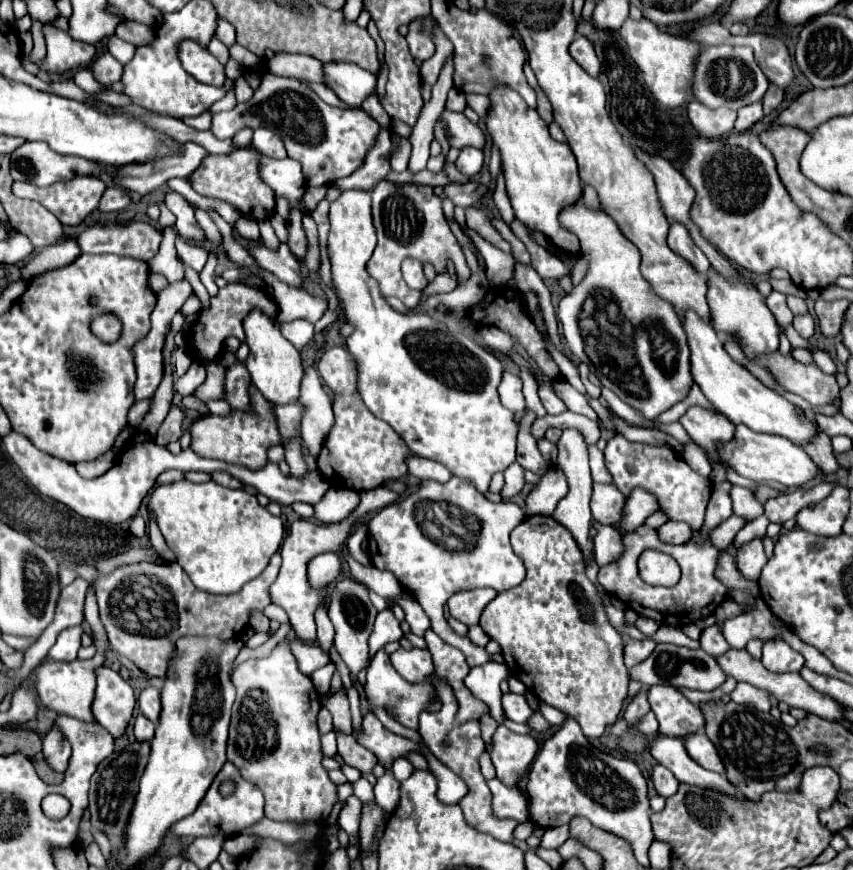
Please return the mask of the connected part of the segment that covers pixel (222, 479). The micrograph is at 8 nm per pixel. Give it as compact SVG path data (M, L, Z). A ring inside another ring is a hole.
M212 472L210 476L212 476L212 480L214 480L216 484L222 484L222 486L226 486L226 488L242 488L240 480L236 480L234 476L230 476L230 474L226 474L226 472Z

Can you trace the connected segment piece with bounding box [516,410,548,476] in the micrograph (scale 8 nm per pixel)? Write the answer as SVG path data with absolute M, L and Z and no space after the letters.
M528 410L526 416L524 416L522 422L520 422L520 434L518 434L518 458L516 458L516 462L518 462L524 470L530 470L530 472L542 476L542 474L548 470L548 466L546 466L542 454L538 452L538 446L536 446L534 436L530 434L530 424L534 422L534 418L536 418L536 414L534 414L532 410Z

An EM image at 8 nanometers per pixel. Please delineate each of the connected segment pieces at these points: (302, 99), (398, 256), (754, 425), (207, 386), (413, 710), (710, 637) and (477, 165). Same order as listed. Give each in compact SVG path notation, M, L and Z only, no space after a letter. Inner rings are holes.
M270 72L262 76L258 90L248 102L240 102L228 112L213 114L210 132L220 140L230 140L244 128L268 128L276 132L288 156L302 164L306 186L330 186L334 180L350 176L362 164L366 150L374 144L378 134L378 122L364 110L328 106L308 84L294 78L280 78Z
M382 180L372 190L372 220L378 234L378 246L372 258L366 264L368 274L378 282L380 292L384 296L396 296L408 308L420 304L422 290L412 290L400 272L400 264L404 258L414 258L422 264L432 264L438 274L446 270L446 264L452 262L464 282L470 276L470 268L466 264L464 250L460 248L456 236L450 230L450 224L442 212L442 198L434 194L432 186L420 184L396 184L390 180Z
M690 310L686 312L684 330L688 334L688 346L692 352L690 362L692 362L694 382L700 386L700 390L712 402L712 406L720 410L730 422L746 424L754 432L784 436L800 446L806 446L818 436L818 424L800 406L792 404L778 392L766 388L744 366L740 366L728 356L728 352L724 350L724 342L722 338L718 338L712 324L704 322L698 314Z
M212 362L212 366L206 366L208 376L206 380L196 388L194 396L208 404L210 400L226 400L226 386L224 386L224 376L226 376L226 366Z
M382 650L376 652L376 656L372 658L370 666L368 666L368 676L366 676L366 684L364 684L364 694L366 694L366 700L370 704L370 710L374 712L376 708L384 708L386 712L392 714L392 718L396 722L400 722L402 726L406 728L412 728L412 730L418 730L418 716L422 710L426 710L434 700L436 700L436 688L432 686L434 684L434 678L428 676L424 682L408 682L404 680L396 668L390 664L388 660L388 654Z
M714 626L704 628L704 634L702 634L702 638L700 638L700 646L702 646L704 652L708 652L708 654L714 656L714 658L720 658L720 656L724 656L724 654L730 650L730 646L728 646L728 642L724 640L722 632L720 632L718 628L714 628Z
M466 146L460 150L460 156L456 160L456 168L464 174L464 176L474 176L480 172L482 168L482 150L476 150L472 146Z

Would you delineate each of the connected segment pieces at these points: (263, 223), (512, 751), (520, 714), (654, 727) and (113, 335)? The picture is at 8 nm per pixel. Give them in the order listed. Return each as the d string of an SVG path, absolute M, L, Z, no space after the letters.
M260 220L258 224L260 224L260 236L262 236L264 246L268 246L270 250L274 250L274 248L280 244L280 240L278 240L276 234L274 234L274 228L270 226L268 220Z
M498 726L492 736L494 748L492 748L492 762L496 766L496 776L506 786L518 786L522 774L528 772L528 766L532 764L538 742L534 736L522 736L506 726Z
M512 692L502 696L502 708L504 708L506 718L520 722L520 724L526 724L530 720L530 716L534 714L534 710L526 702L526 698L520 694L512 694Z
M648 712L648 714L642 718L642 722L638 722L638 728L640 728L644 734L654 736L654 734L658 732L658 720L656 720L654 712Z
M98 314L92 318L92 332L104 342L116 342L122 332L122 322L116 314Z

